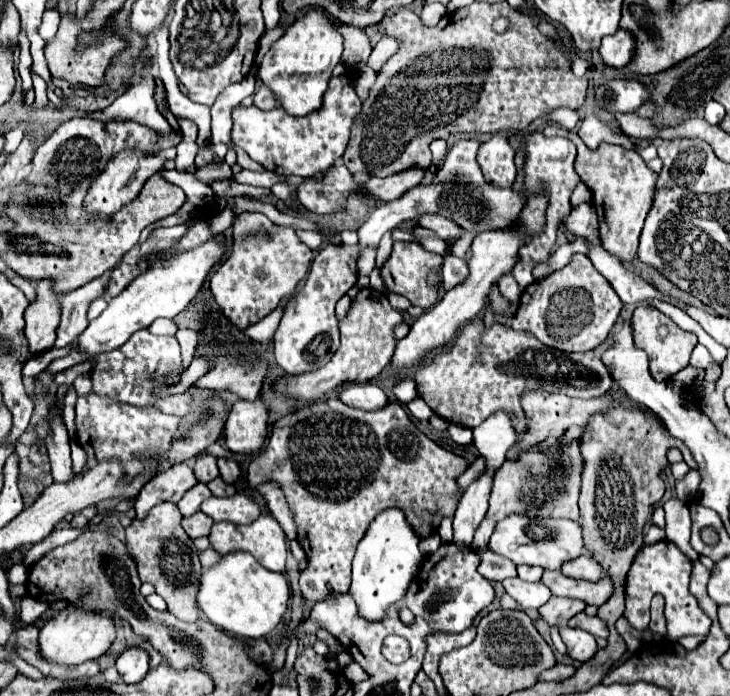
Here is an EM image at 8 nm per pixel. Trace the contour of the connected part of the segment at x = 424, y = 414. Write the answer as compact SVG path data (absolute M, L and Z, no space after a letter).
M417 396L415 400L411 400L411 402L407 404L407 408L409 408L409 412L411 412L417 420L429 420L429 418L433 416L431 408L421 400L421 396Z

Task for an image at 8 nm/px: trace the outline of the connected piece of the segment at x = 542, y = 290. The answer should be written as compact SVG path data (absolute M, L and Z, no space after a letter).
M575 254L573 260L559 272L531 284L523 296L511 326L531 332L539 342L561 352L589 352L605 342L623 302L611 284L593 268L585 254Z

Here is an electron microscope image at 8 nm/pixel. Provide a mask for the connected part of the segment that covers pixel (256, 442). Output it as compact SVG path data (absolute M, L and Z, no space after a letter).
M263 398L255 402L237 400L225 424L225 444L235 454L255 454L265 438L269 424L269 408Z

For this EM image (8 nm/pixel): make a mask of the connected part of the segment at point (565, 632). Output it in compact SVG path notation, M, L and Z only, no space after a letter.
M561 628L561 638L567 646L567 656L577 662L589 662L599 650L595 638L581 628Z

